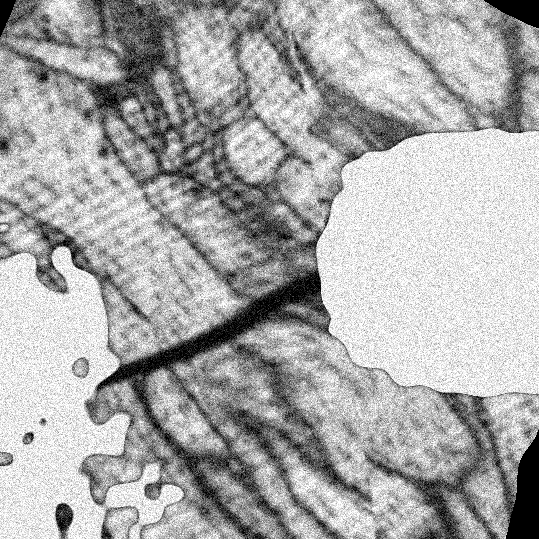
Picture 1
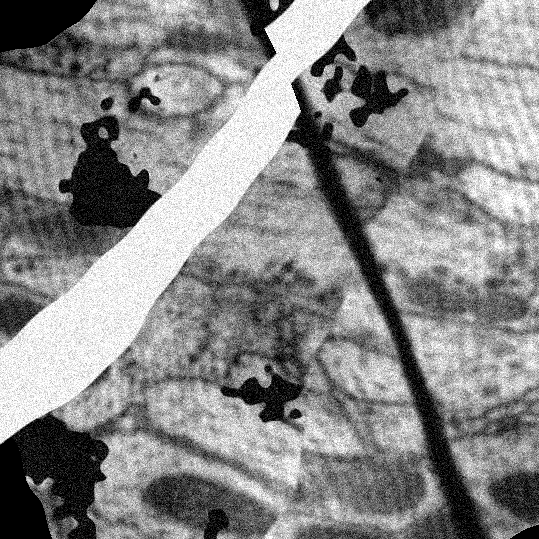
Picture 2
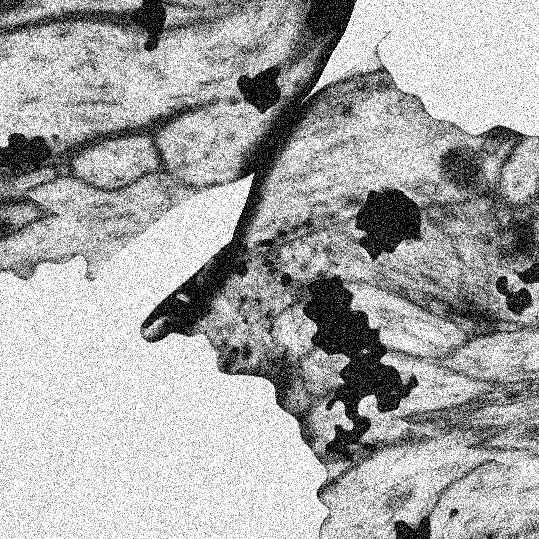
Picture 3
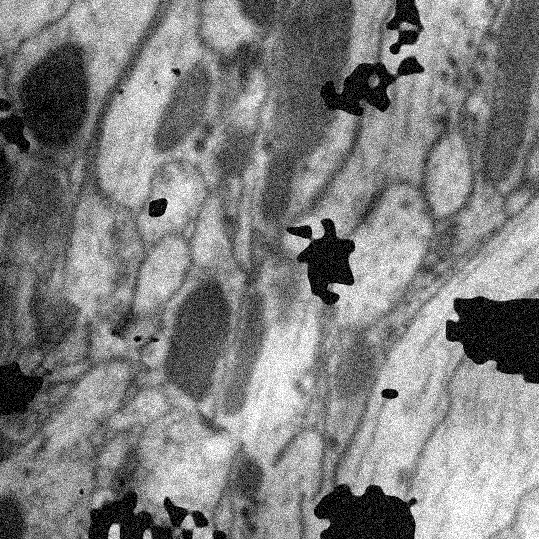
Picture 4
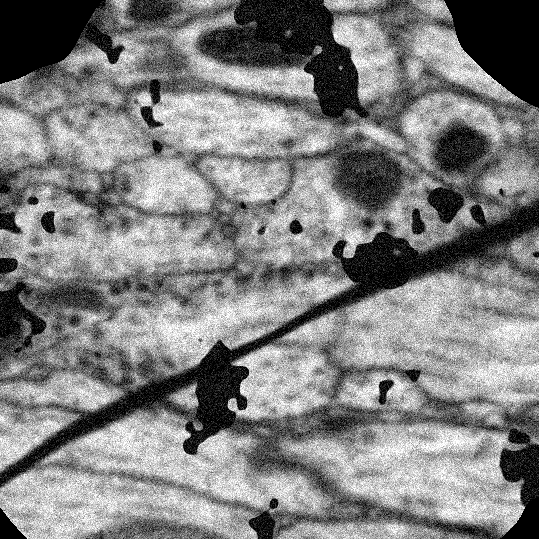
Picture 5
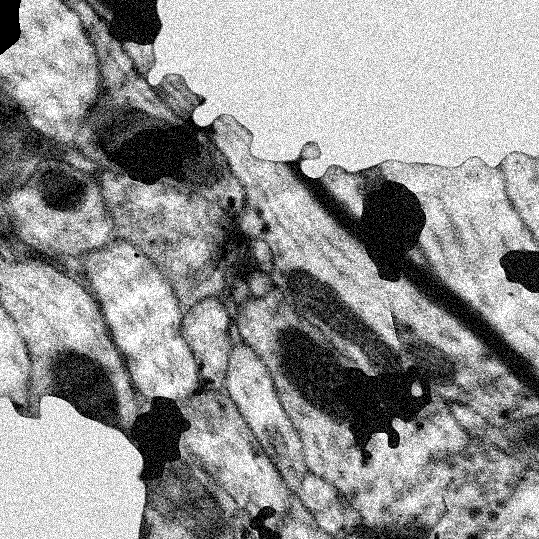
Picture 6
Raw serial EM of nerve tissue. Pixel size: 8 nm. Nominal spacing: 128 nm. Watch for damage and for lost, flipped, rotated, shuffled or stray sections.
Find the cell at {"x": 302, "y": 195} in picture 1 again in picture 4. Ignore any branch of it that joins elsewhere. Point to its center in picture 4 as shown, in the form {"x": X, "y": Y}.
{"x": 177, "y": 191}

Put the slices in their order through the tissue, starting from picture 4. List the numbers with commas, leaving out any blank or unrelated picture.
4, 6, 2, 5, 3, 1

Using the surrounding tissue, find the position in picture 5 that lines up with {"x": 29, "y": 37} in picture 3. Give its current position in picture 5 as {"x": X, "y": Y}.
{"x": 394, "y": 506}

